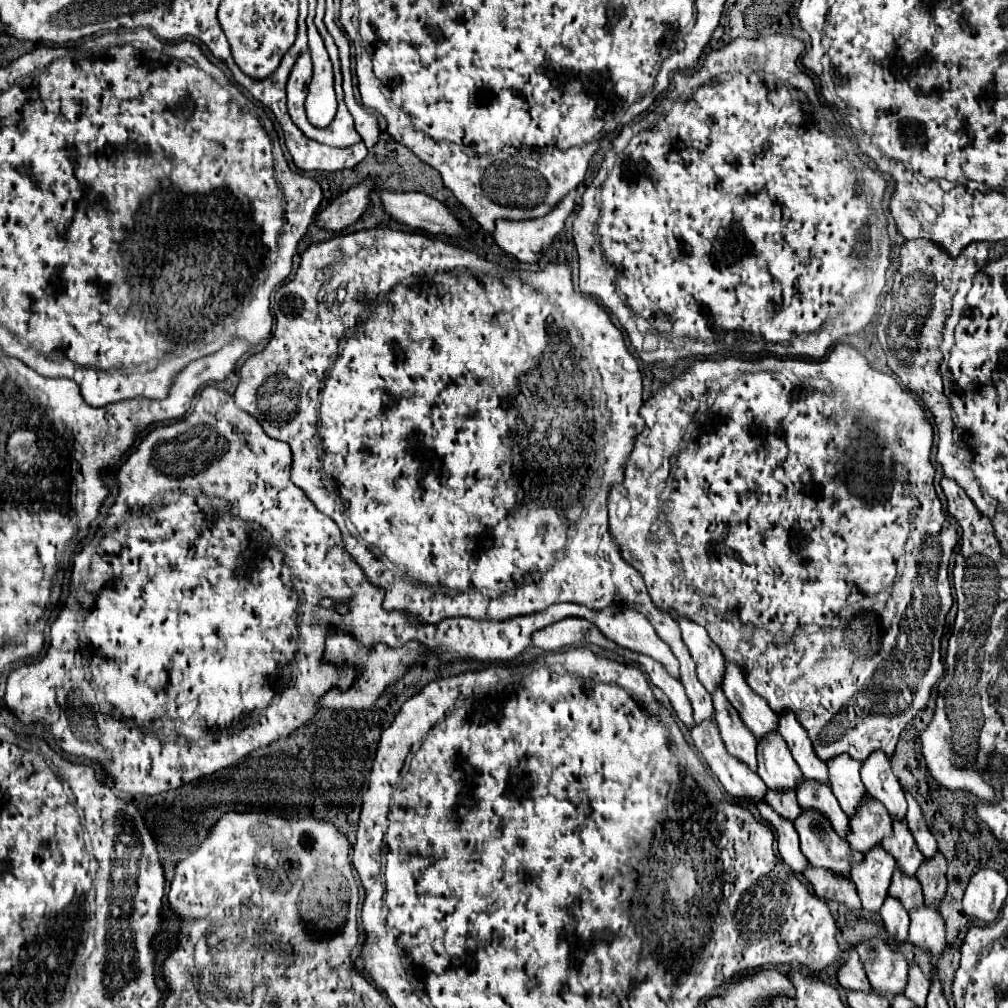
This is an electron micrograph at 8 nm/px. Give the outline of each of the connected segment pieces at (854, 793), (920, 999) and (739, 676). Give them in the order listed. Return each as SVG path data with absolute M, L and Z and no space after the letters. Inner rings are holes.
M840 753L832 759L826 761L828 767L828 783L840 803L840 807L844 809L844 813L852 815L854 809L860 805L860 801L866 795L864 783L860 781L860 761L854 761L850 755Z
M910 963L910 971L908 971L908 983L904 989L904 995L908 999L912 999L918 1007L926 1005L926 995L930 989L930 979L920 971L918 963Z
M726 661L722 689L732 707L740 713L740 719L756 737L762 737L764 733L776 729L778 715L768 707L768 703L760 695L756 695L748 687L744 671L732 661Z

